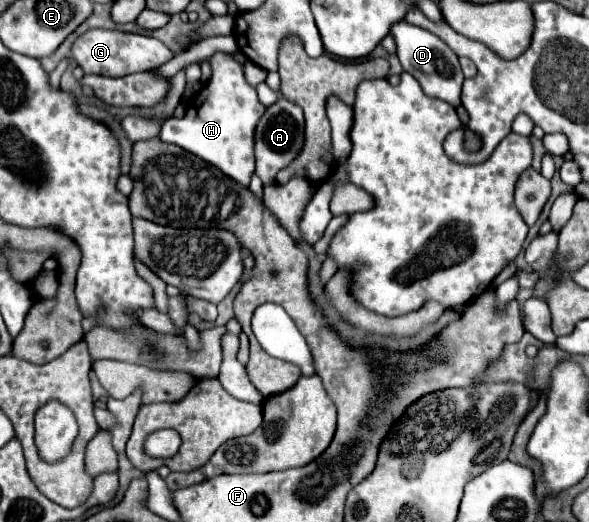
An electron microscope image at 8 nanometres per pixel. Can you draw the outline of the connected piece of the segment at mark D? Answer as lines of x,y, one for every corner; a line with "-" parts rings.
408,21
394,23
390,27
390,35
396,41
396,55
404,67
404,71
418,79
424,93
430,97
442,99
442,101
450,103
452,107
458,107
460,105
460,89
464,83
464,75
462,75
462,69
458,63
458,55
440,37
436,37
428,29
416,27

